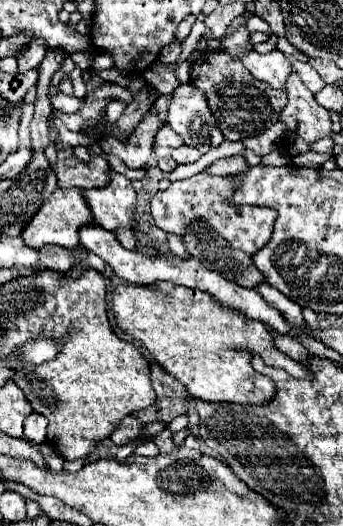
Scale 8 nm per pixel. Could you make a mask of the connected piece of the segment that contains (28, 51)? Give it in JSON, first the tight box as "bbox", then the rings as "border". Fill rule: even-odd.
{"bbox":[17,40,47,72],"border":[[[33,40],[33,42],[17,56],[19,72],[27,72],[27,70],[31,70],[31,68],[37,68],[37,66],[41,64],[41,60],[45,58],[45,52],[47,52],[45,40]]]}

